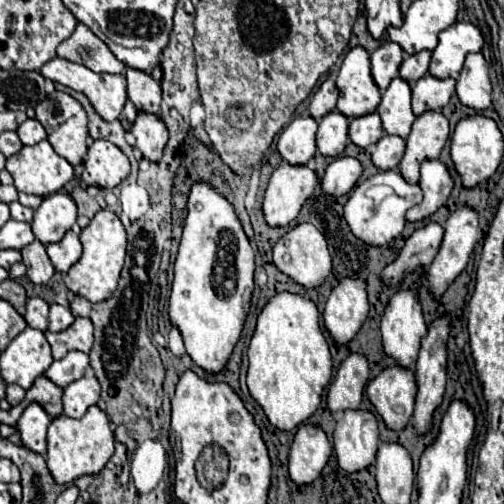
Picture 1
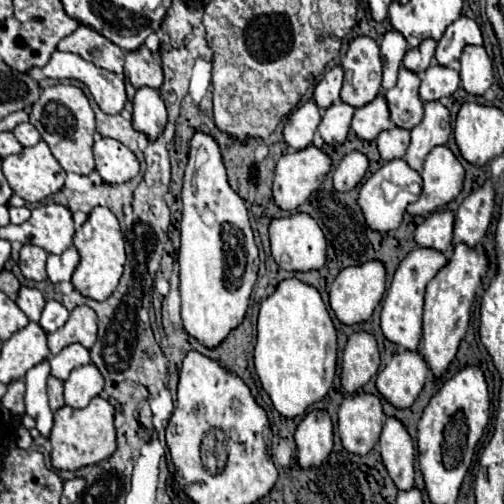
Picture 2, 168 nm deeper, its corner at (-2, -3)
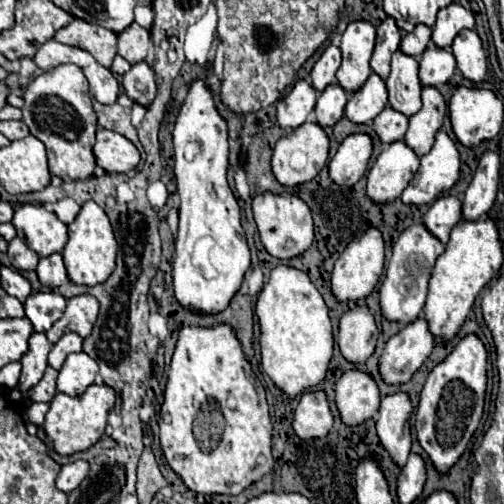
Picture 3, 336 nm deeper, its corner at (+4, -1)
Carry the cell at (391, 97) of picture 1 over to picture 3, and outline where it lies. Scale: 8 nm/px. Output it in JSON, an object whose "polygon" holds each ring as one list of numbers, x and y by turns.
{"polygon":[[397,50,391,60,391,74,387,78,389,106,407,118,421,108,421,84,417,76,417,60]]}

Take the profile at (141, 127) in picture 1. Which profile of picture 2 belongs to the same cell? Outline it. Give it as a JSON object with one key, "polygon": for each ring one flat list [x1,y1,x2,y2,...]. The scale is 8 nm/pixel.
{"polygon":[[141,86,133,98,133,128,145,132,149,140,155,140,167,124,165,104,155,88]]}

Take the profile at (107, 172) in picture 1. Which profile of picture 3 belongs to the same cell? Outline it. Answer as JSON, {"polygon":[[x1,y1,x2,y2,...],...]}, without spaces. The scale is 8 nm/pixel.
{"polygon":[[105,128,97,130,97,142,93,146,93,156,95,156,97,166,109,174,131,172,139,164,137,148,125,136,113,130,105,130]]}

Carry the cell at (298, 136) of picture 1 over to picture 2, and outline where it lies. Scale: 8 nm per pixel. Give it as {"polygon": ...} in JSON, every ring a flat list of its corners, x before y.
{"polygon":[[313,100,303,102,297,110,293,110,287,116,283,128,285,142,295,150,305,148,307,144,313,142,313,132,319,126,319,122,321,122,321,108]]}

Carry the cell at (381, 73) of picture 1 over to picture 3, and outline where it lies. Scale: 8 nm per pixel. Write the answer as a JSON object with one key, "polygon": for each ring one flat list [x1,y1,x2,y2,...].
{"polygon":[[393,18,383,20,381,26,377,28,377,44,375,44,375,52,371,58,371,68,383,80,389,76,389,62,391,62,393,52,399,50,401,38,403,38,403,34,397,28]]}

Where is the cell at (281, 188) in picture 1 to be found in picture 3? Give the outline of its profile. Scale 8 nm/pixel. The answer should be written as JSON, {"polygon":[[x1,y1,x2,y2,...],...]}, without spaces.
{"polygon":[[307,122,307,124,299,126,297,130,289,132,287,136,283,136,275,144,271,166,273,166,273,174,275,174,277,182,285,188,293,188,293,186,313,180,321,172,321,168,325,166,327,158,329,158,329,138,327,138,325,130,319,124]]}

